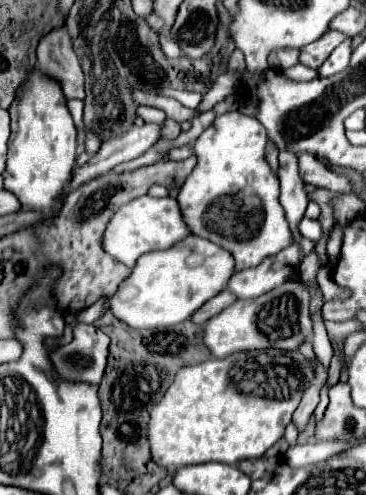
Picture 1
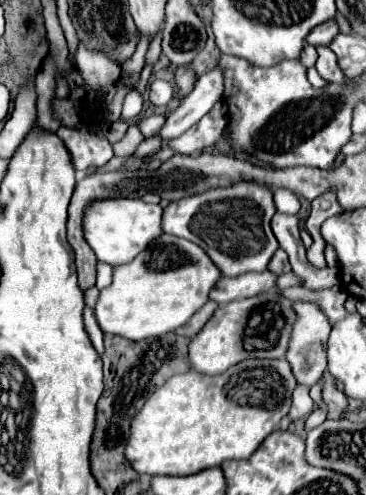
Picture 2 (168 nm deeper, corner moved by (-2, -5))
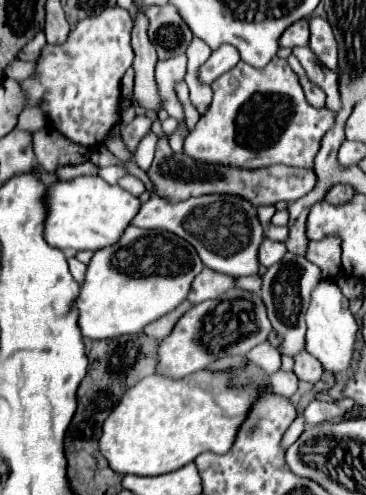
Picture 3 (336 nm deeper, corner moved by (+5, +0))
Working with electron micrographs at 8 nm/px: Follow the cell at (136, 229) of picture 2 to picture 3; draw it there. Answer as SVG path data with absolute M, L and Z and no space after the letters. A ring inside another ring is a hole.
M80 176L74 180L64 180L48 188L48 220L46 220L46 240L60 250L100 250L116 244L124 230L130 226L132 218L138 214L142 202L120 186L110 186L100 176Z

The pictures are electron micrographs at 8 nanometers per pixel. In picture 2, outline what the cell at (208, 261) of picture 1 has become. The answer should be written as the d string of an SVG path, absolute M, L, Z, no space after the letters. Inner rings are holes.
M159 235L139 257L113 269L113 281L101 289L95 305L95 319L103 333L141 341L175 331L209 301L209 291L219 281L221 271L207 253L181 237Z

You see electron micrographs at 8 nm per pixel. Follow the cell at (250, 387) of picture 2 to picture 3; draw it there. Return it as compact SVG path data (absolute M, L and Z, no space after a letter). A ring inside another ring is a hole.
M252 364L228 370L200 370L174 380L152 374L124 392L102 428L100 452L120 474L160 476L192 462L202 452L226 454L256 400L268 392L270 376Z

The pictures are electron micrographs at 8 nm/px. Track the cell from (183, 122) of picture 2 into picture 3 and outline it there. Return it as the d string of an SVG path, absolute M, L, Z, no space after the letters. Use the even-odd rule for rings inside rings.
M224 44L218 50L214 50L212 56L200 66L198 80L202 84L212 84L216 78L226 74L232 66L236 66L236 62L240 62L240 54L236 52L236 48L232 48L230 44Z

